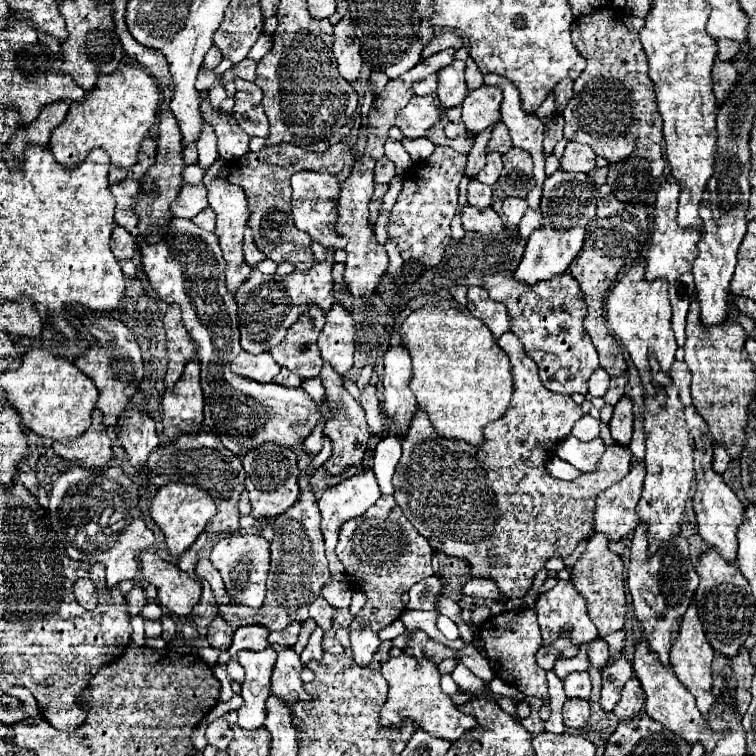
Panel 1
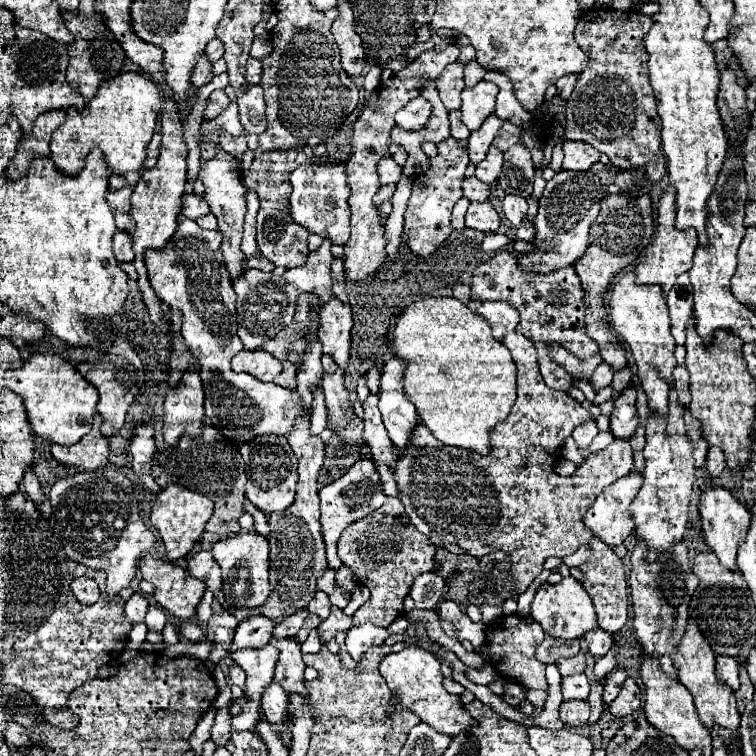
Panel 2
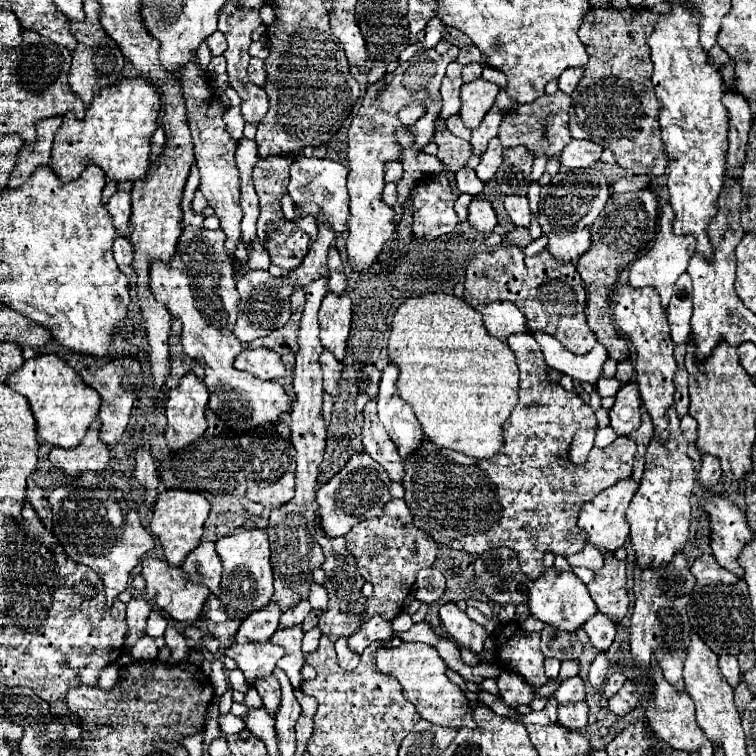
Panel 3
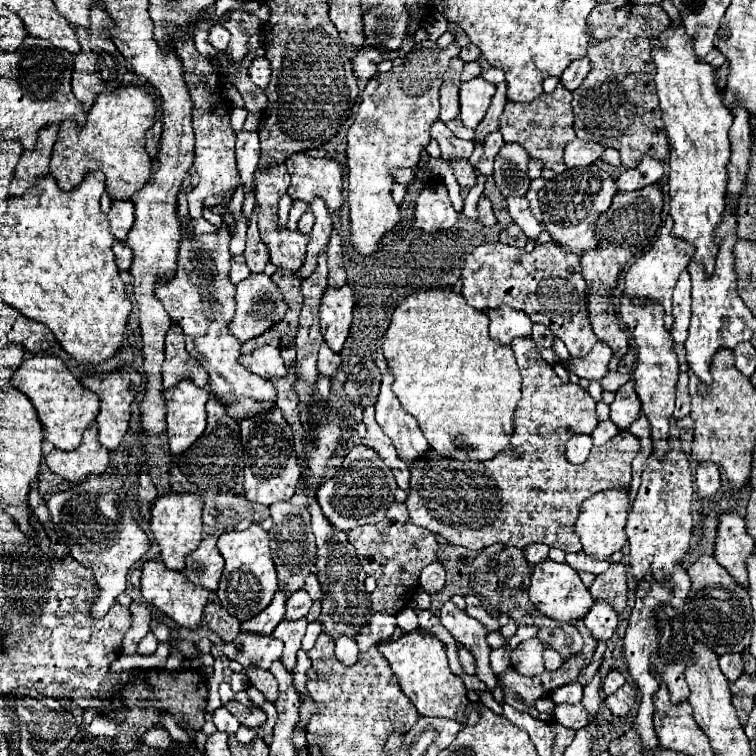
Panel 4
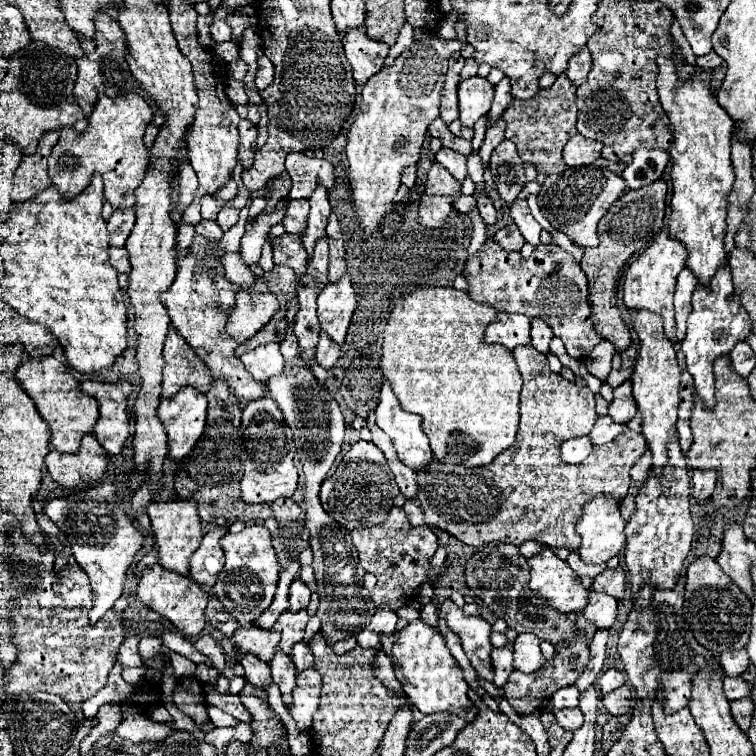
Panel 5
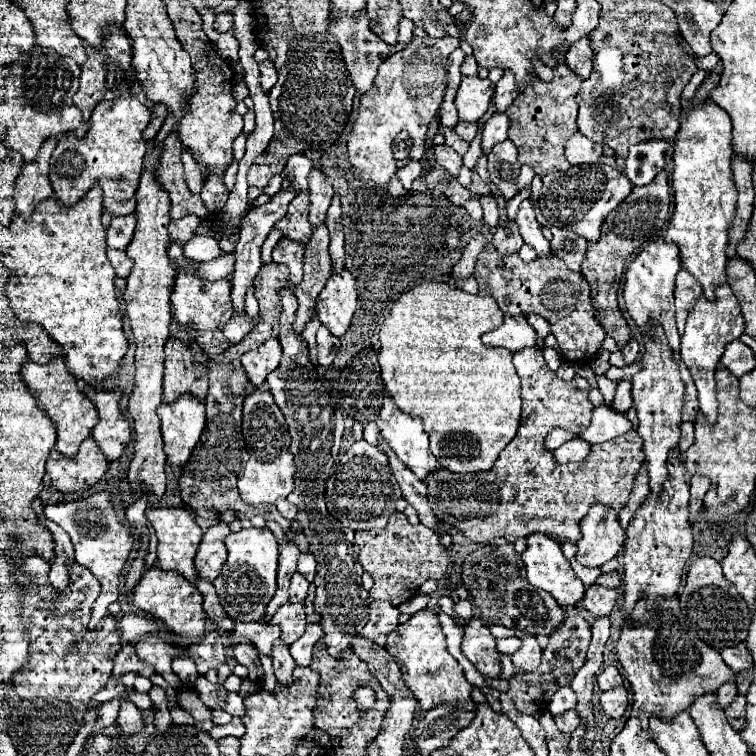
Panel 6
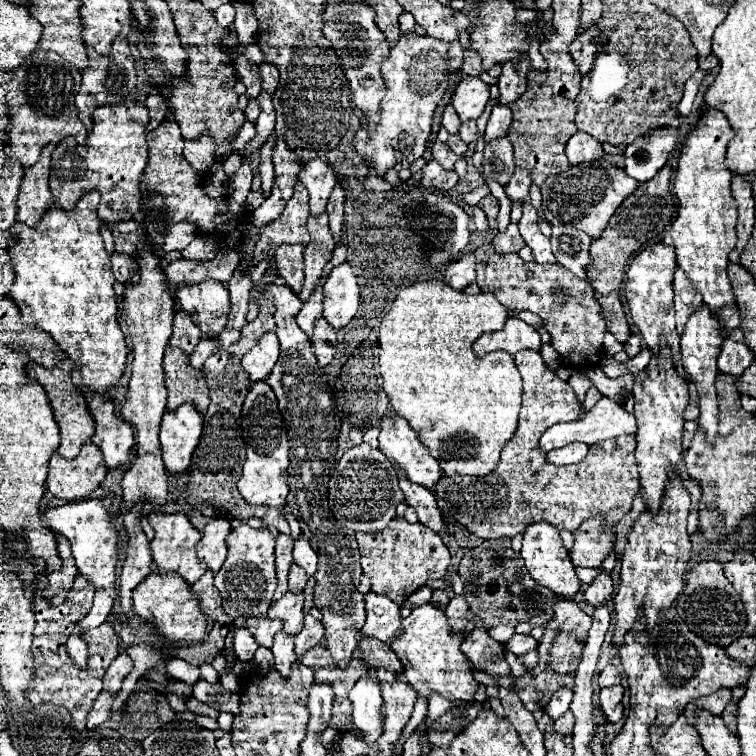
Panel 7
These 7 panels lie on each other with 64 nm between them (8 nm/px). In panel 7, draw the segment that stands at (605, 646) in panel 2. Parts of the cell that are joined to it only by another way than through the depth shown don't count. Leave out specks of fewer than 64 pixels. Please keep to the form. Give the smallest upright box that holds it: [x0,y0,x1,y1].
[584,570,614,608]

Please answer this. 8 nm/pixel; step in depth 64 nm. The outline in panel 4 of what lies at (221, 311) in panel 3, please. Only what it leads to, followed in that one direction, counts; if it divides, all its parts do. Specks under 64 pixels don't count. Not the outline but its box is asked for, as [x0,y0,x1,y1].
[156,230,276,422]

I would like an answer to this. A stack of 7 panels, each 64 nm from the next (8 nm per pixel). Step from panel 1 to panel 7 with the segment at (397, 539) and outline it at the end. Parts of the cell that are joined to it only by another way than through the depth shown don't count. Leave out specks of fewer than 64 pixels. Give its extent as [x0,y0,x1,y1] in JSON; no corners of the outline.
[356,516,450,604]

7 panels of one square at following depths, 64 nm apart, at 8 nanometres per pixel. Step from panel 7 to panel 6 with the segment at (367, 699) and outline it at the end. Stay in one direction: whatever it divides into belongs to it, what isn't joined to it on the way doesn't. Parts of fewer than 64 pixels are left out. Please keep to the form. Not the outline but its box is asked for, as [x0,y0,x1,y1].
[354,688,376,710]

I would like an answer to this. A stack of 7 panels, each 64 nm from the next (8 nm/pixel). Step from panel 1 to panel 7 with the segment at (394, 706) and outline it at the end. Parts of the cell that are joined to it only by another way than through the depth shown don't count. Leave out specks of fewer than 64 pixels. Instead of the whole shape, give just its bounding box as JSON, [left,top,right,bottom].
[390,604,478,702]

